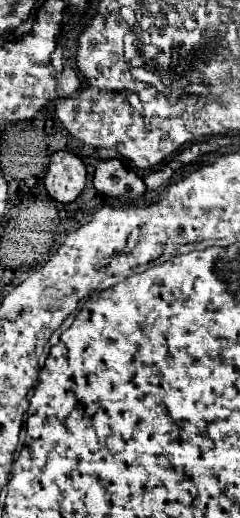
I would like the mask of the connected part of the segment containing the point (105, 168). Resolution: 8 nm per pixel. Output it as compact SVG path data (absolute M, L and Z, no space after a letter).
M119 159L99 161L95 167L93 185L99 193L113 197L125 197L125 195L139 197L145 193L143 179L135 171L127 169L125 163Z

